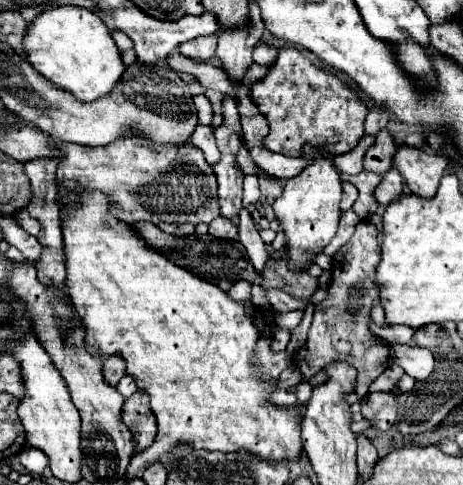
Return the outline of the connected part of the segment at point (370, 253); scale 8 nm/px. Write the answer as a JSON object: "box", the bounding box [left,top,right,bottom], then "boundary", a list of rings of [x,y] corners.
{"box":[294,223,390,399],"boundary":[[[358,223],[352,239],[338,251],[332,265],[332,283],[328,287],[328,299],[314,309],[314,321],[308,331],[308,339],[294,355],[294,365],[300,369],[302,379],[310,381],[318,371],[330,363],[344,361],[356,369],[356,395],[362,399],[370,383],[390,365],[388,349],[376,343],[376,337],[368,329],[370,309],[378,303],[378,287],[374,287],[374,267],[380,259],[378,231],[372,223]]]}

